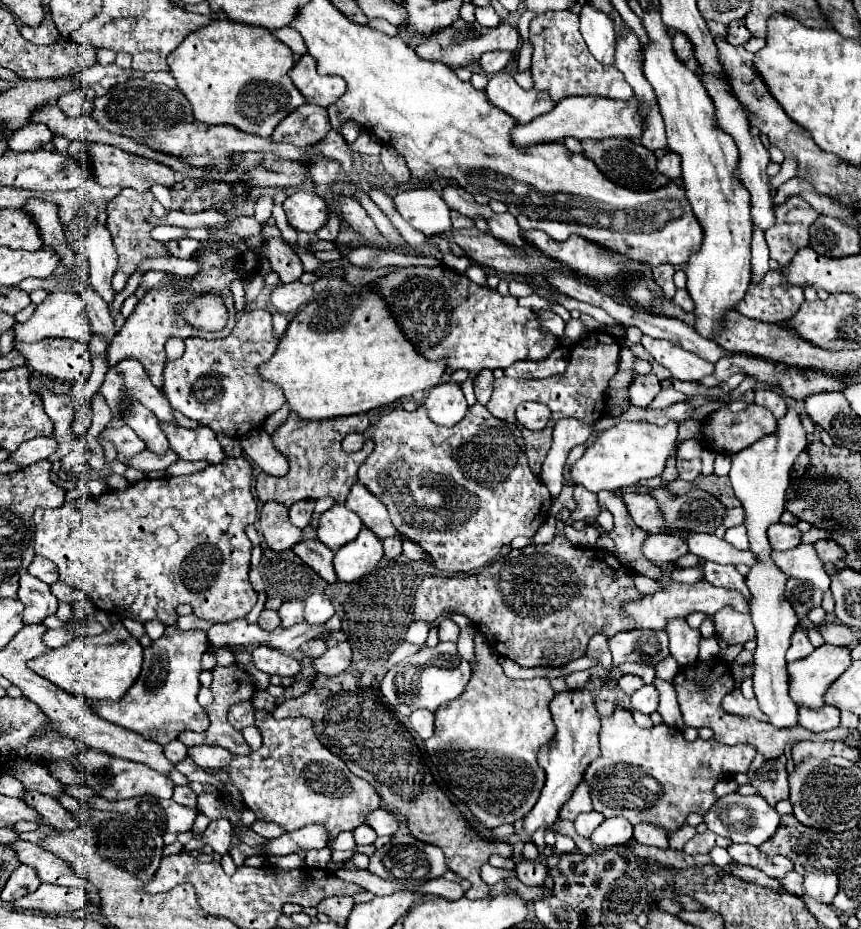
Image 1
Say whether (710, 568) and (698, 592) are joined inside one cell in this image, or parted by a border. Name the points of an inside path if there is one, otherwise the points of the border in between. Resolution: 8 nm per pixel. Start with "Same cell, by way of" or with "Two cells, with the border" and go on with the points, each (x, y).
Two cells, with the border (703, 579), (707, 580), (709, 583), (711, 583), (711, 585), (741, 592), (741, 595), (743, 595), (743, 597), (746, 599), (746, 602), (749, 603)

